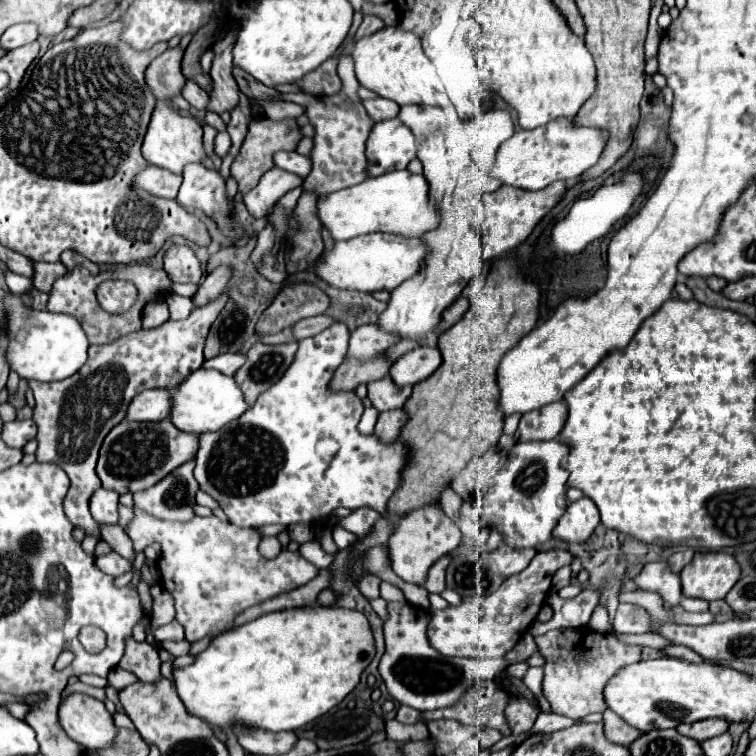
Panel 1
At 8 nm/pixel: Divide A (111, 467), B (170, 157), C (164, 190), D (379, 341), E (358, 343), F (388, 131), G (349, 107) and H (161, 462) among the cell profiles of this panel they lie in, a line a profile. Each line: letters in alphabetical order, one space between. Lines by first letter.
A H
B
C
D E
F
G

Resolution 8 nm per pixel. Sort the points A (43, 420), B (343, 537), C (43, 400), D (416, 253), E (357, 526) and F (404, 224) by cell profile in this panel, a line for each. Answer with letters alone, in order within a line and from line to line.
A C
B
D
E
F

